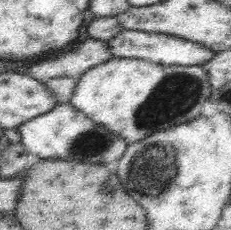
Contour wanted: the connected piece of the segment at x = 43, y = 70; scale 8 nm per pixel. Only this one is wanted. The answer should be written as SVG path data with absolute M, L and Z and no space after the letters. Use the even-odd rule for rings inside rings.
M89 38L80 40L73 49L64 50L59 56L47 60L16 63L16 68L39 82L46 83L50 78L69 77L78 80L92 66L112 58L107 41Z

